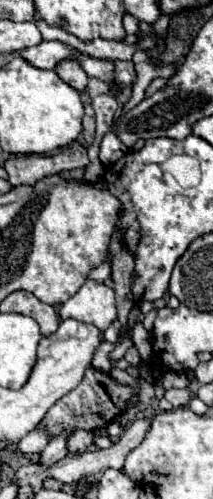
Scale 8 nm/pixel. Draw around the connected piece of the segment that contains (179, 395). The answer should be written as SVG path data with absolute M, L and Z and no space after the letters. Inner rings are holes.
M184 388L184 390L166 390L164 397L174 404L174 408L178 408L178 406L188 406L190 390L188 390L188 388Z

